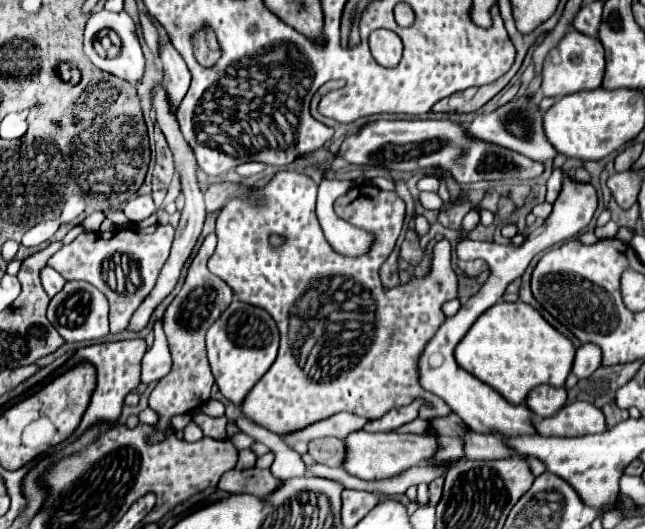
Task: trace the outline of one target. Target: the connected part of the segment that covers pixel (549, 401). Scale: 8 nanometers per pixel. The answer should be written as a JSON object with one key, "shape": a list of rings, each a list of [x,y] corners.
{"shape":[[[540,385],[534,387],[526,397],[526,407],[540,419],[552,417],[560,407],[566,403],[566,389],[564,387],[552,387],[552,385]]]}

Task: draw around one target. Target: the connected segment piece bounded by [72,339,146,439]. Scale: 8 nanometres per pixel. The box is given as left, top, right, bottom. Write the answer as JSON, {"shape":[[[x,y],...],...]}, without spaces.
{"shape":[[[132,339],[132,341],[118,341],[118,343],[100,343],[100,345],[90,345],[80,351],[76,351],[78,361],[92,363],[96,367],[96,389],[92,391],[90,403],[82,415],[82,421],[78,425],[78,431],[72,435],[74,439],[80,437],[90,425],[98,421],[110,421],[114,423],[120,417],[124,397],[138,387],[140,383],[140,361],[146,353],[146,343],[144,339]]]}

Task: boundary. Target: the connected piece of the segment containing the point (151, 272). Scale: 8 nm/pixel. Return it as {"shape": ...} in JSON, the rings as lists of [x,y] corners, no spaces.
{"shape":[[[160,225],[154,233],[126,231],[94,231],[78,235],[70,245],[64,245],[48,259],[48,267],[56,269],[66,281],[88,281],[98,287],[110,301],[110,331],[120,333],[126,329],[138,305],[152,291],[162,265],[168,259],[174,241],[174,227]]]}

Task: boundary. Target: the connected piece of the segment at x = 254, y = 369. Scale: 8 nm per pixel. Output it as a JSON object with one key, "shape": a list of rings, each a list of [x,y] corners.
{"shape":[[[234,299],[228,309],[216,319],[216,323],[206,333],[206,351],[216,385],[228,401],[238,407],[242,405],[246,393],[274,363],[278,353],[278,341],[280,337],[274,319],[264,309],[242,303],[238,299]]]}

